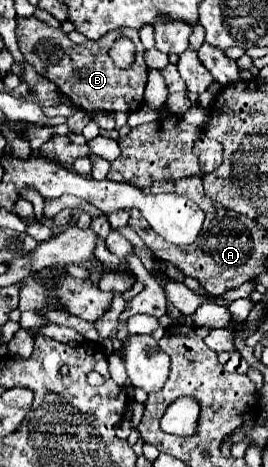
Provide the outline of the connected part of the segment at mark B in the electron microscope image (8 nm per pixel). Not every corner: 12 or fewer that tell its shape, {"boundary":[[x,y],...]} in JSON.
{"boundary":[[16,17],[26,61],[74,107],[136,111],[144,47],[120,69],[110,33],[74,45],[60,27]]}

